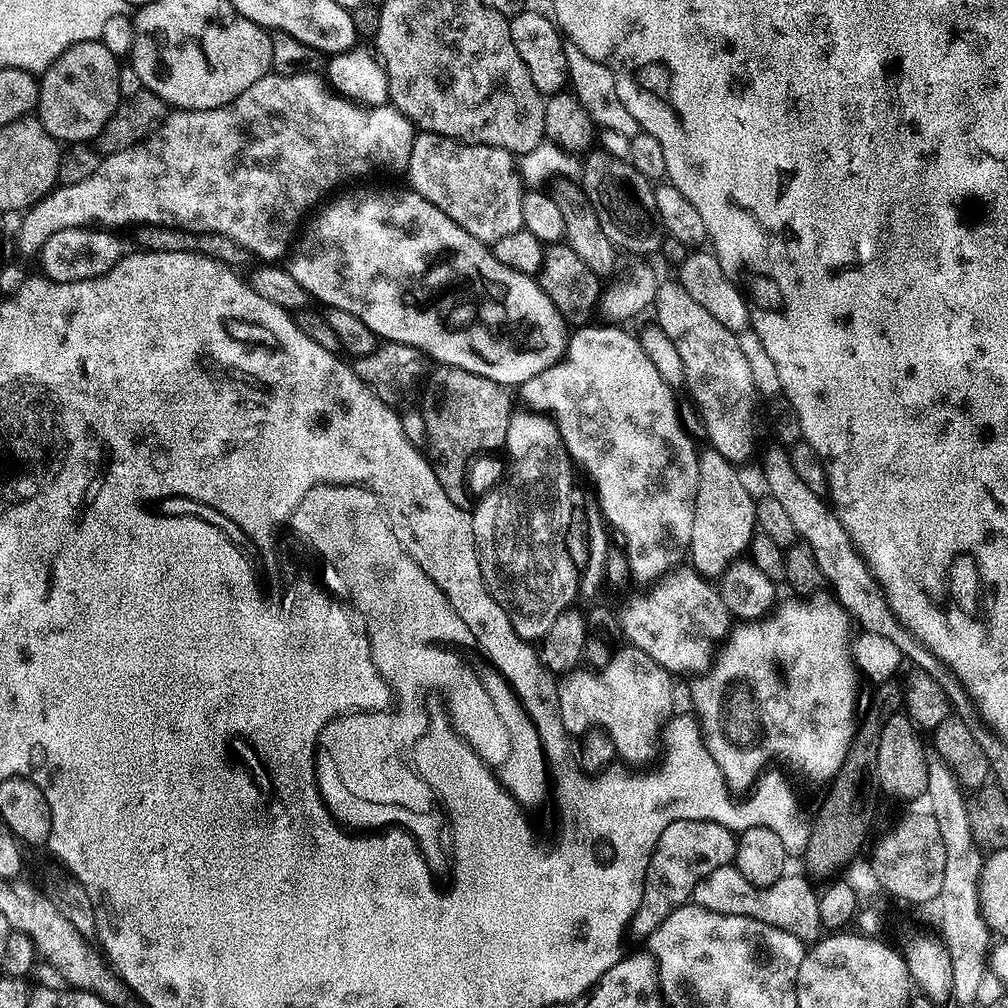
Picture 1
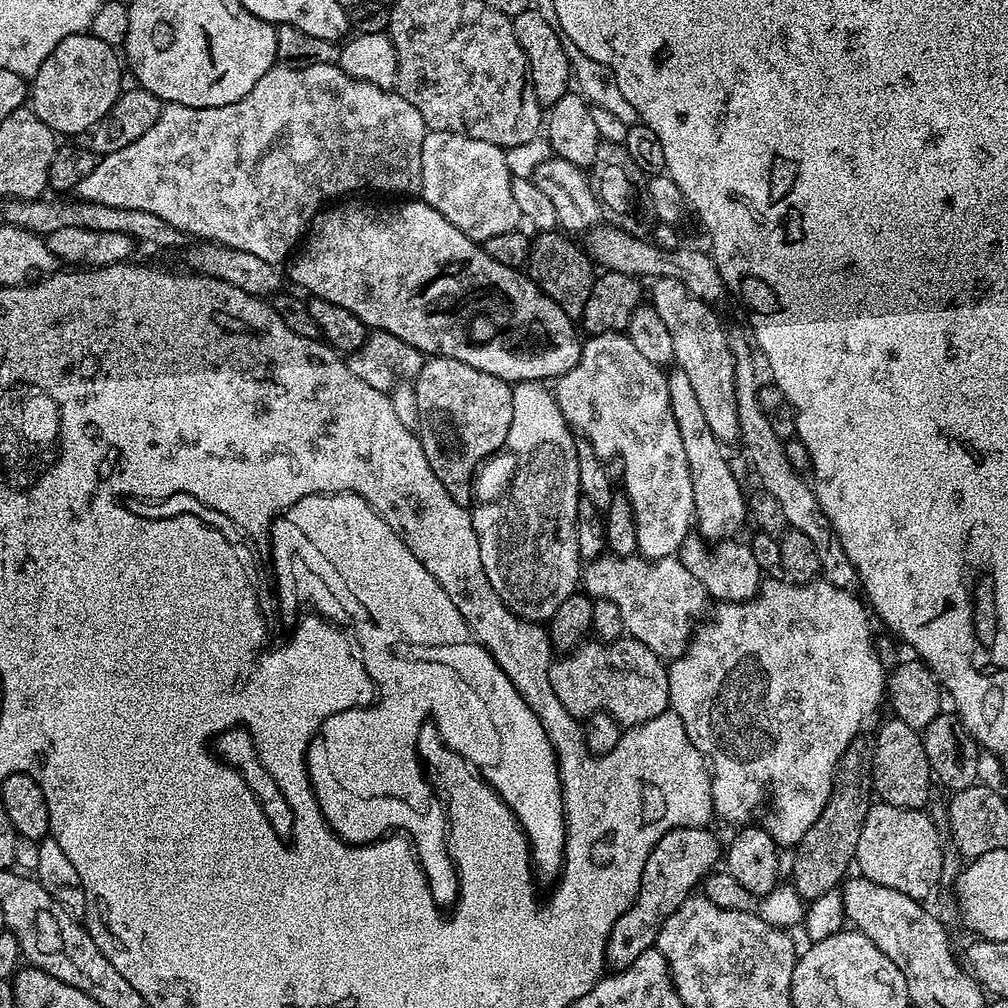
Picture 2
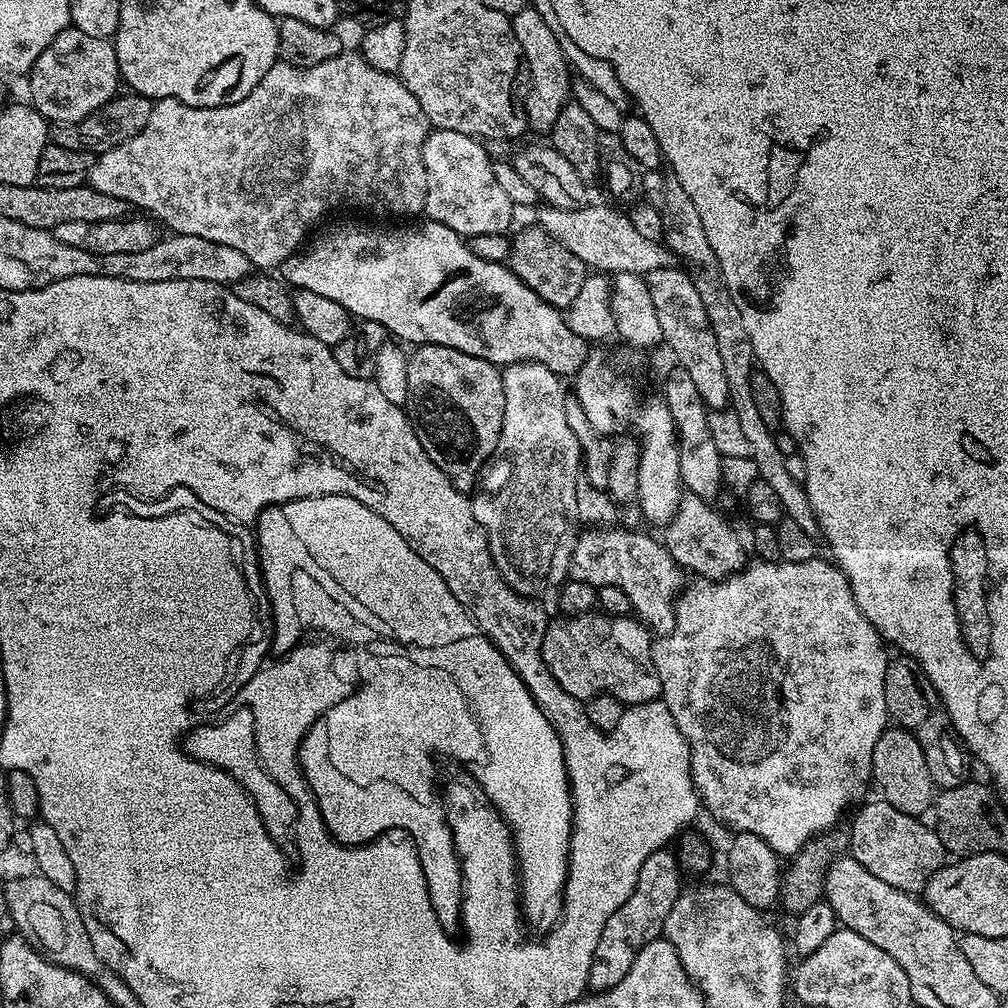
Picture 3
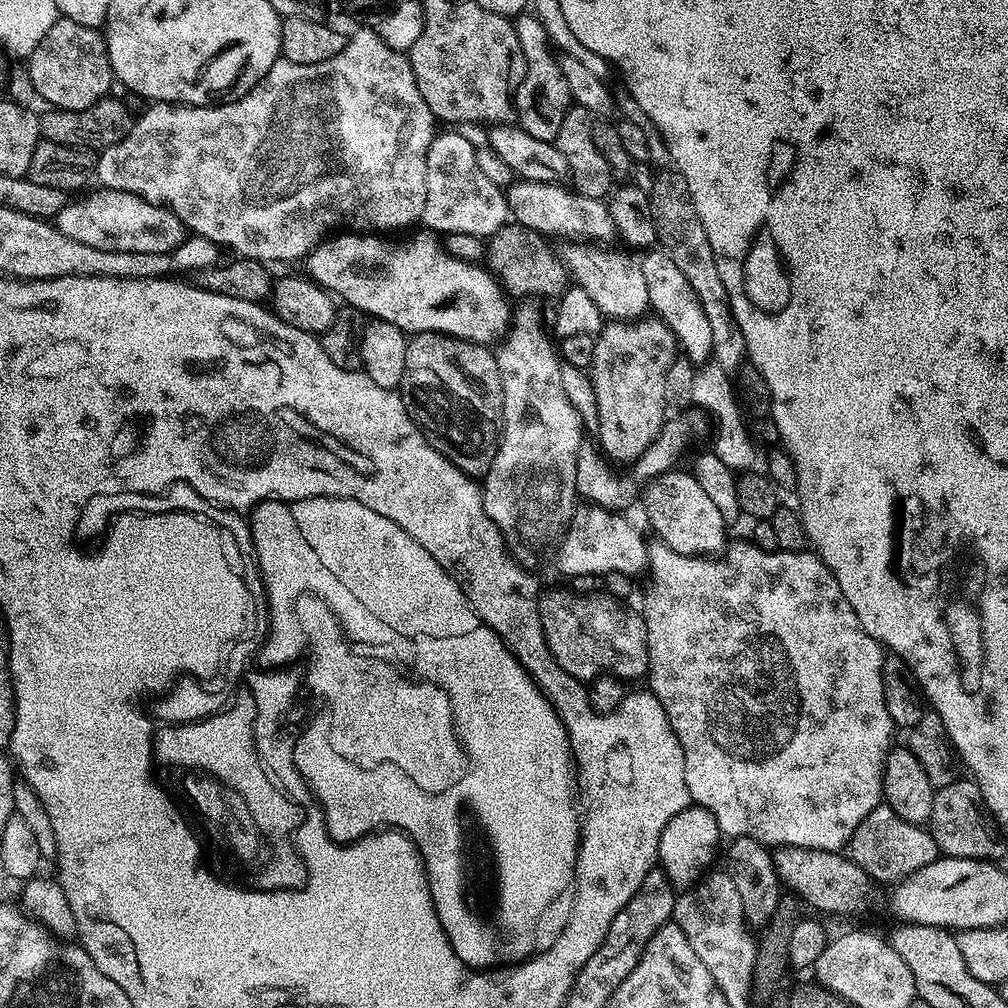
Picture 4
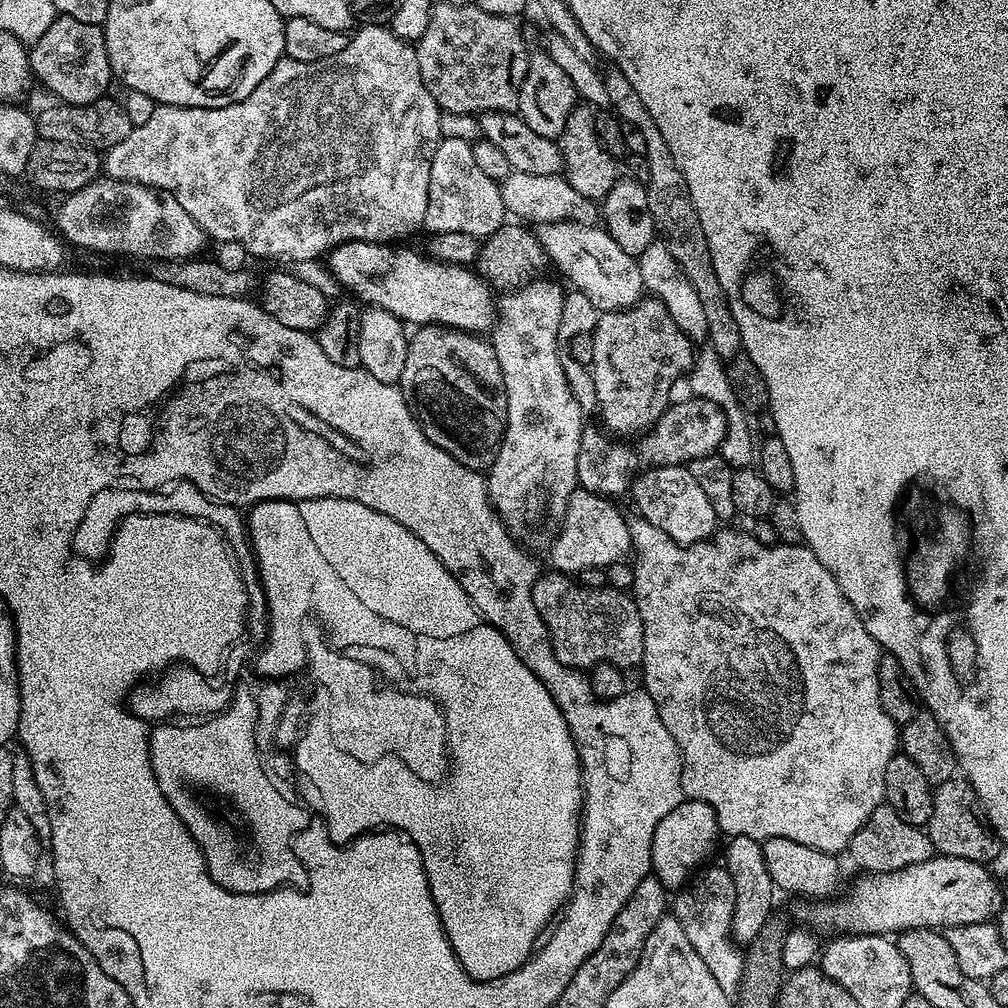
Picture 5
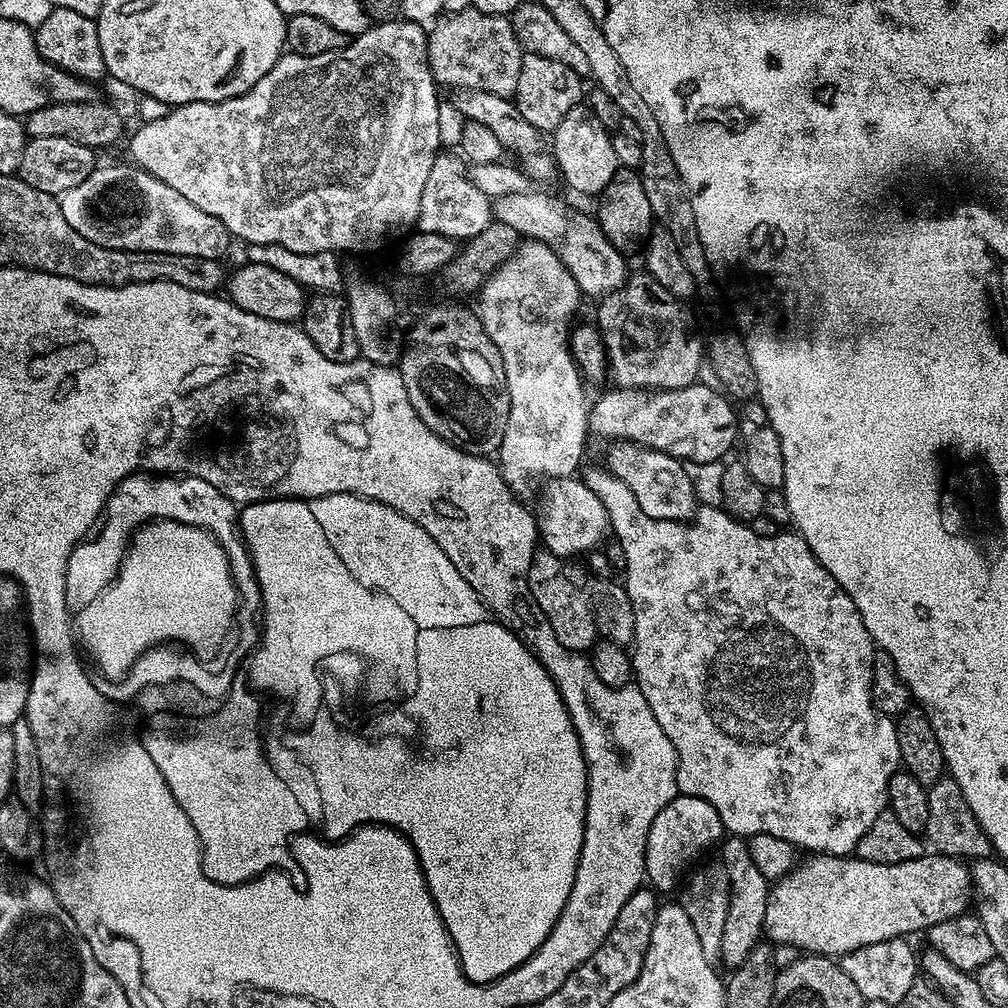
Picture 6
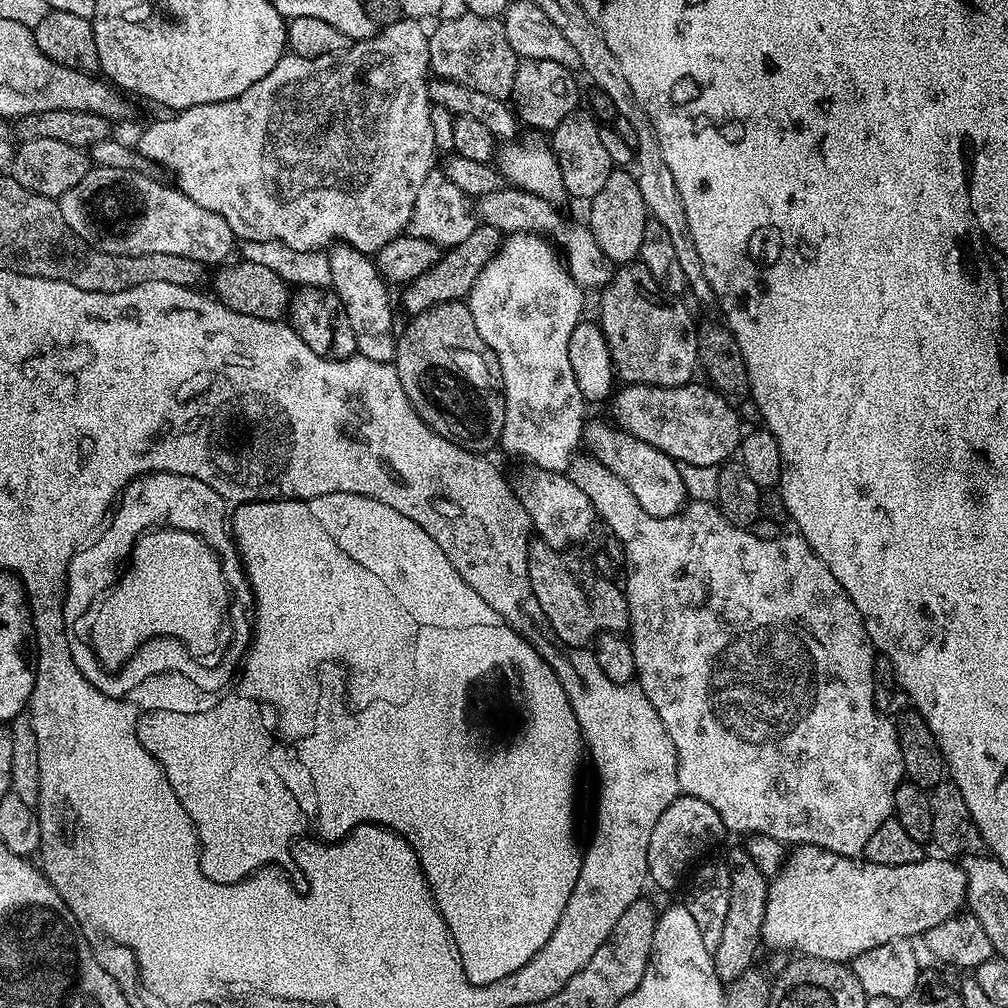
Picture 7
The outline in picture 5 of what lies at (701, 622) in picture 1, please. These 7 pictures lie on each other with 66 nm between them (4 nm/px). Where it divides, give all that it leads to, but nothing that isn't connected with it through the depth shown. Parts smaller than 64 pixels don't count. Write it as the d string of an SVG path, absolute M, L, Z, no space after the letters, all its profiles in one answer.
M577 490L568 500L564 521L550 545L551 567L565 574L577 574L587 567L611 569L611 564L629 559L632 552L632 530L629 521L611 504L607 495Z

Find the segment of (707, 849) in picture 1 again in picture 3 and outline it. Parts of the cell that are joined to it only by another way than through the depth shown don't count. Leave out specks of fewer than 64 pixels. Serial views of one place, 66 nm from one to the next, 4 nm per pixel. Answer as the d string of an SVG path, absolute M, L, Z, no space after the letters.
M667 847L658 848L654 854L650 854L650 858L642 862L636 889L630 898L626 898L626 902L622 902L622 906L618 906L618 910L614 910L614 914L610 914L606 926L602 926L602 938L598 938L588 978L588 987L593 993L605 992L618 986L618 982L630 974L630 966L634 966L634 958L642 946L661 939L666 914L670 914L670 909L682 891L682 869L677 853L668 851Z

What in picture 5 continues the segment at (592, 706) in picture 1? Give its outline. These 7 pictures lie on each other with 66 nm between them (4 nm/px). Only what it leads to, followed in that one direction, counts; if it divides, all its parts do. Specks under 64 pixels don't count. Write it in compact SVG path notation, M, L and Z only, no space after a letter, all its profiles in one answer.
M555 570L535 577L534 606L549 630L554 654L566 666L590 670L595 664L613 664L618 669L629 670L635 664L643 665L642 614L638 614L635 599L627 591L619 592L612 587L591 588Z

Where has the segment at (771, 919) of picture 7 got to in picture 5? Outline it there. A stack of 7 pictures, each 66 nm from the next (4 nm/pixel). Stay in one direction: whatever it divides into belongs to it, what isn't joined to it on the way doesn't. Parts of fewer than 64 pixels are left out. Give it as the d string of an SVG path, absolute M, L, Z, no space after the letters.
M933 854L924 862L890 873L860 874L848 892L848 900L813 903L808 920L813 929L821 928L816 929L821 933L850 936L888 936L910 928L944 930L982 924L993 919L1001 903L999 886L997 877L983 864Z

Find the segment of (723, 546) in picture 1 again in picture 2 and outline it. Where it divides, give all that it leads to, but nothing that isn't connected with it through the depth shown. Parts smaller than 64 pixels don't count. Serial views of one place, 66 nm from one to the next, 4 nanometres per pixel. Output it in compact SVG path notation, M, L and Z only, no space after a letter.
M673 367L667 373L668 393L670 394L670 410L674 410L674 422L678 422L678 434L682 434L682 446L686 449L686 462L690 464L690 478L694 486L694 524L698 529L699 535L705 541L723 542L729 538L735 537L736 531L740 528L740 523L746 520L746 492L740 489L740 484L736 481L736 476L732 473L732 468L728 465L728 460L724 457L722 441L716 437L714 430L706 426L706 417L702 415L702 406L694 394L690 377L686 375L686 370Z

